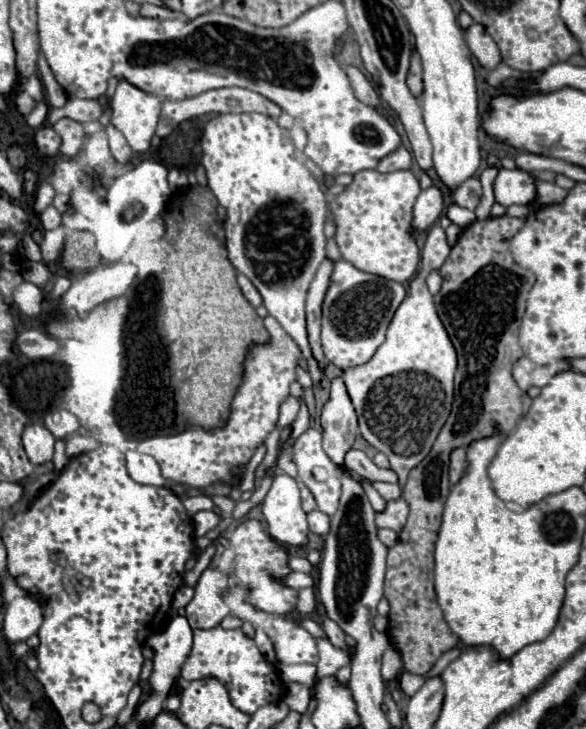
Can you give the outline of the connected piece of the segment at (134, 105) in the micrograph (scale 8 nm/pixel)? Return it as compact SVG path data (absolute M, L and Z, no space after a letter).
M119 80L119 86L111 100L113 116L111 124L123 132L129 146L135 152L147 152L161 114L161 100L149 92L141 92L127 80Z

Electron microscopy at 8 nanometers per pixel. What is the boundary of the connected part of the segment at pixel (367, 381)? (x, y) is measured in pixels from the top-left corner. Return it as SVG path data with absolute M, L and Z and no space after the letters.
M433 226L421 252L421 270L413 276L409 292L387 328L385 342L369 362L343 372L345 386L359 416L361 436L379 452L387 454L401 488L409 470L429 454L451 412L457 354L425 284L429 272L437 270L447 260L449 250L445 230L441 226Z

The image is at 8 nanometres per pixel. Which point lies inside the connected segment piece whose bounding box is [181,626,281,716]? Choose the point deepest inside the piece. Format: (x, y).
(230, 656)

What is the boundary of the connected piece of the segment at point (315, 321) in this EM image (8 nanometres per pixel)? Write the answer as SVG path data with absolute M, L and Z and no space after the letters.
M323 260L311 286L309 286L309 292L307 292L307 336L309 336L313 358L317 360L317 364L321 364L321 370L327 366L323 348L321 348L321 338L319 338L319 334L321 334L321 304L323 304L325 292L329 288L331 272L333 272L333 262Z

